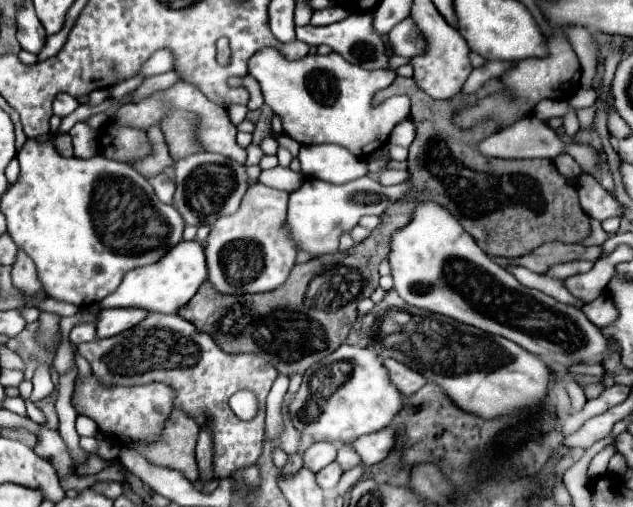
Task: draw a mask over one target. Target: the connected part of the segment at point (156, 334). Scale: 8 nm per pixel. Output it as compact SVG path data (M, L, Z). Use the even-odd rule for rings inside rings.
M148 313L134 329L116 337L80 343L76 351L90 363L92 373L106 387L148 385L154 381L172 385L176 391L174 409L182 409L190 415L200 429L210 429L214 443L214 475L218 479L228 477L234 469L256 463L264 439L264 403L278 375L274 365L262 361L256 353L224 353L208 333L198 331L196 325L178 313ZM242 389L250 389L258 397L258 413L250 421L238 419L228 405L228 399Z

